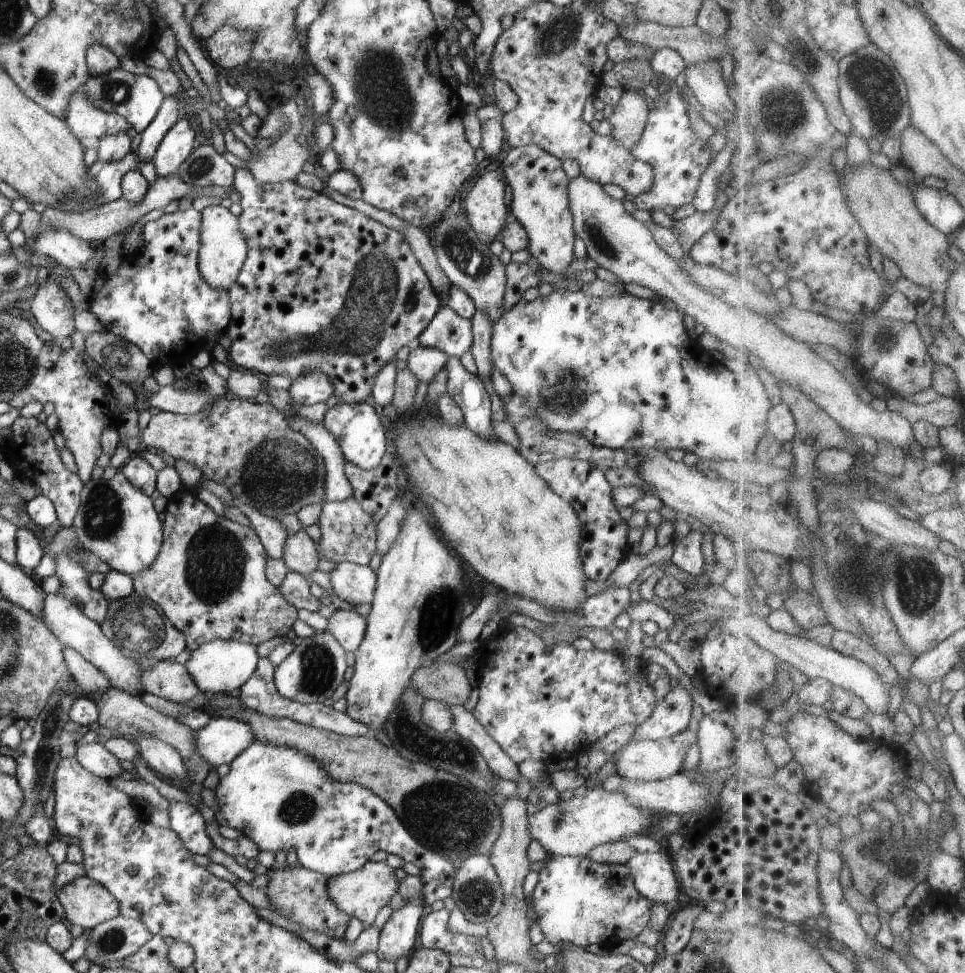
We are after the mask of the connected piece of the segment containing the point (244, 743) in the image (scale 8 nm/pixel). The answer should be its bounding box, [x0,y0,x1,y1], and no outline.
[196,717,256,767]

